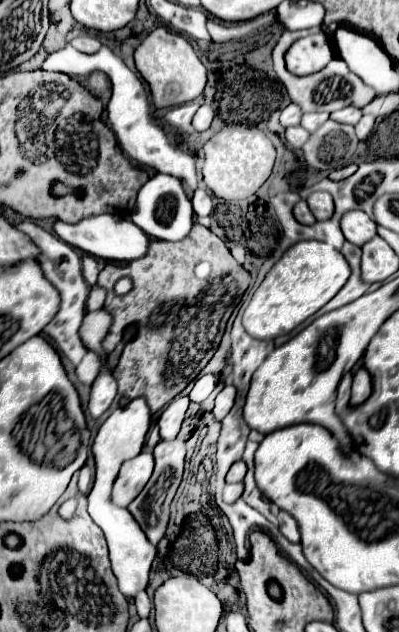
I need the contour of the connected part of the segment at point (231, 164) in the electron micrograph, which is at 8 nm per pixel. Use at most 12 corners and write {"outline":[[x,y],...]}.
{"outline":[[229,125],[205,143],[203,181],[247,199],[271,175],[275,147],[257,127]]}

